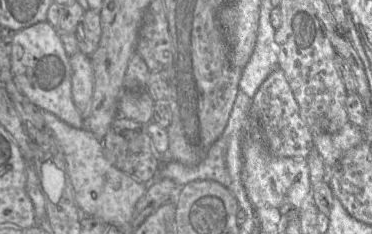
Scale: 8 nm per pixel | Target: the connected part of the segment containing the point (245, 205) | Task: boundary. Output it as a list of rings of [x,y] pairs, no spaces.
[[[239,90],[227,125],[218,139],[210,146],[206,157],[195,166],[186,166],[177,161],[162,162],[157,173],[157,178],[169,178],[178,186],[183,186],[198,180],[213,180],[219,182],[233,194],[240,209],[246,213],[247,217],[253,215],[254,218],[255,210],[242,182],[242,144],[244,136],[249,130],[249,108],[251,106],[251,101],[252,99],[250,97]]]

